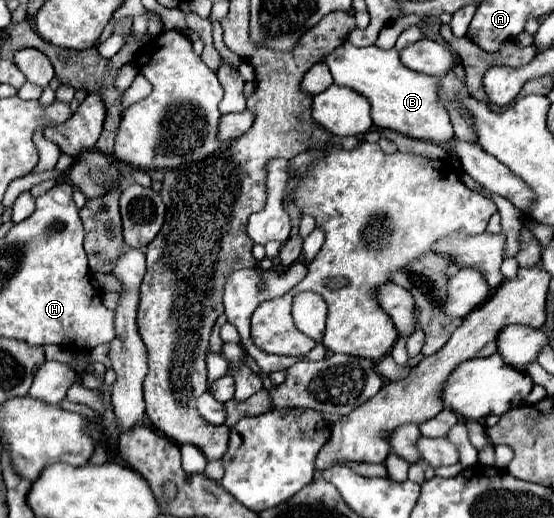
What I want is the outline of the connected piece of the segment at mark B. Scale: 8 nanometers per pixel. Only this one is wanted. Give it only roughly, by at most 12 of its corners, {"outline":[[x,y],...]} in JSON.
{"outline":[[345,42],[323,58],[365,96],[377,128],[449,142],[435,76],[395,48]]}

